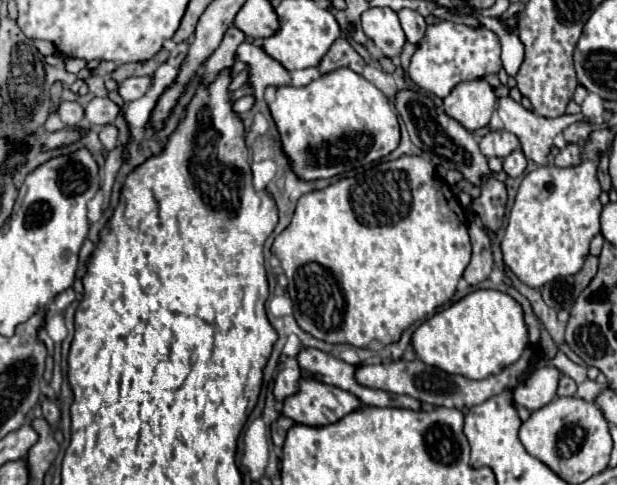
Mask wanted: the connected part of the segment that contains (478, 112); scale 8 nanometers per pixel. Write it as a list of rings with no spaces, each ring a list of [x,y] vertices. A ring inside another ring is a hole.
[[[471,80],[453,88],[453,92],[443,100],[443,110],[465,130],[475,132],[489,124],[495,102],[497,96],[487,80]]]

